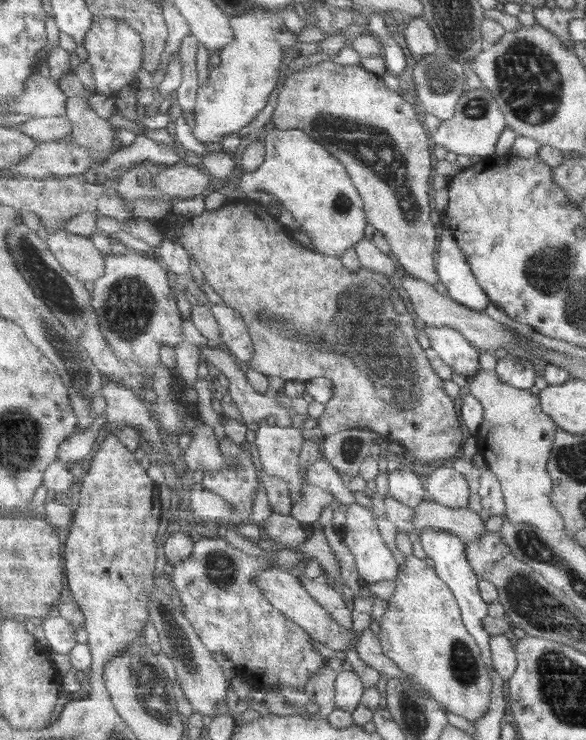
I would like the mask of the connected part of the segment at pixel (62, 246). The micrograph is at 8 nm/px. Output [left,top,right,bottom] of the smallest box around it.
[48,229,106,283]

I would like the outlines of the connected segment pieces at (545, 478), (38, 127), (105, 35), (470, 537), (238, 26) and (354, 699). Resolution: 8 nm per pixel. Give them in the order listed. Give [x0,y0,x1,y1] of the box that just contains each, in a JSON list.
[[463,369,564,531],[18,116,73,142],[83,16,144,97],[414,498,485,542],[191,9,299,143],[336,670,365,714]]

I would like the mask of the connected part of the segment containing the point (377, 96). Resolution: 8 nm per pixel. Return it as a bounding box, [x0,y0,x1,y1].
[273,60,440,284]

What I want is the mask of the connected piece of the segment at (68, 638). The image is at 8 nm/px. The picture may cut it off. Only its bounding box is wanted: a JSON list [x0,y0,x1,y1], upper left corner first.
[41,615,77,655]

